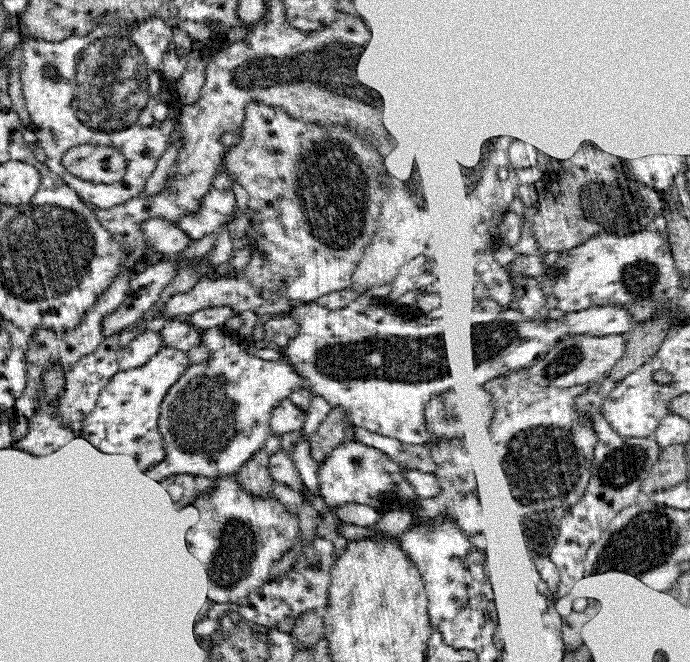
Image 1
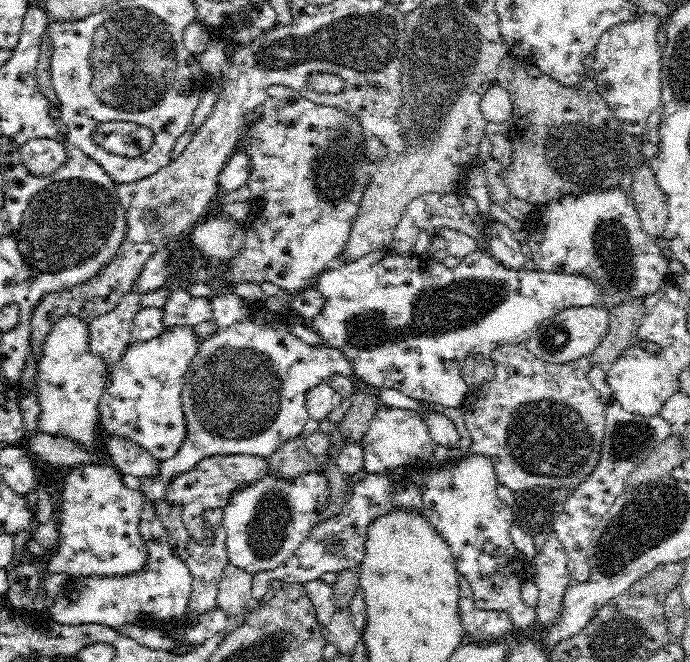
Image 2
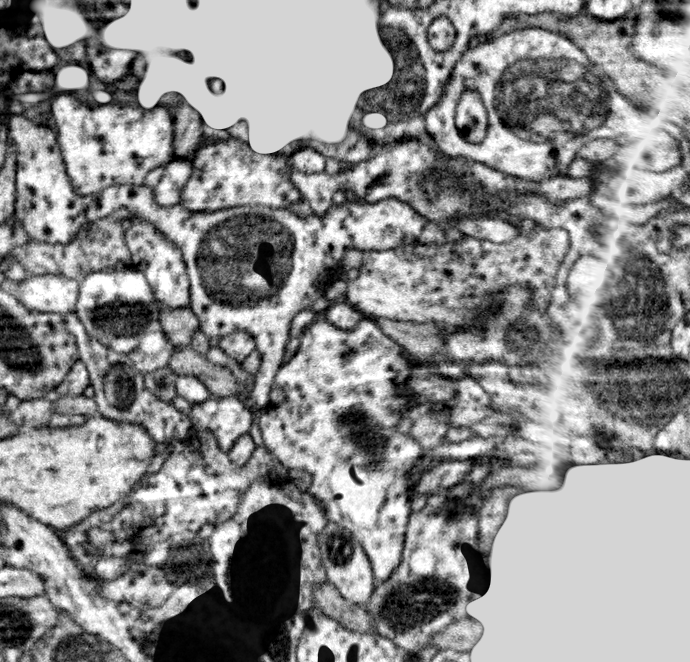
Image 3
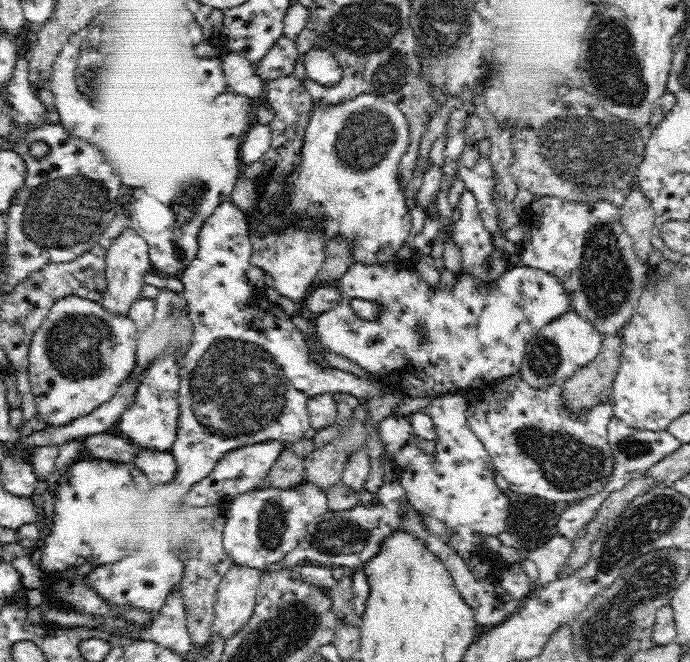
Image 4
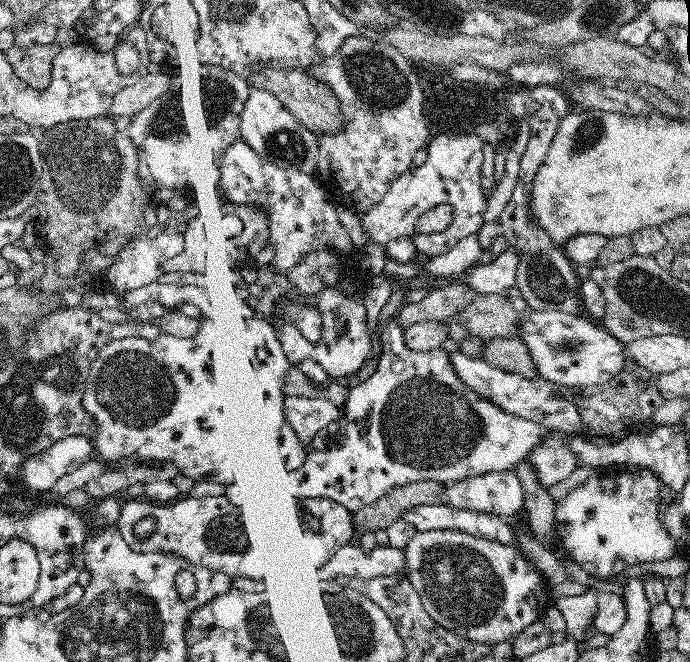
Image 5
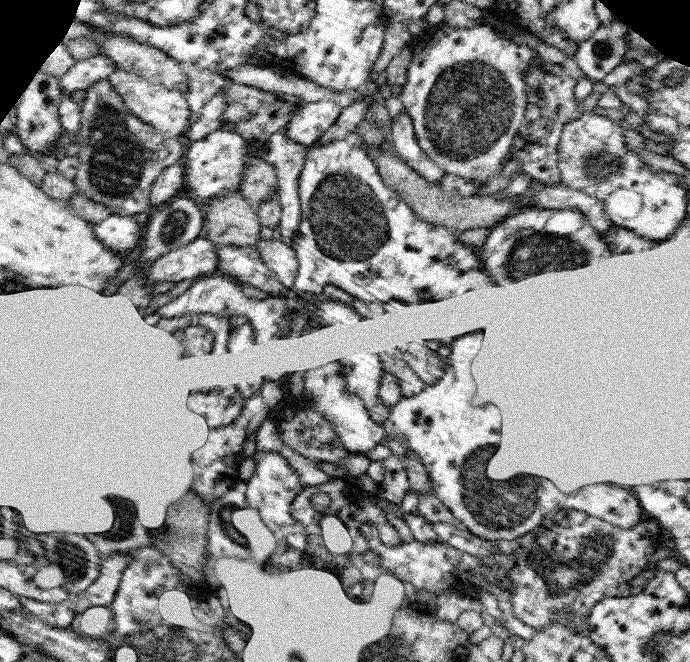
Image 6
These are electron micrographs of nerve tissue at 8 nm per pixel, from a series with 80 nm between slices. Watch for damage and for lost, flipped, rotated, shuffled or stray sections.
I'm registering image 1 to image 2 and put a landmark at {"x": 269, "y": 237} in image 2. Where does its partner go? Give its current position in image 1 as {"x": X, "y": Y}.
{"x": 261, "y": 268}

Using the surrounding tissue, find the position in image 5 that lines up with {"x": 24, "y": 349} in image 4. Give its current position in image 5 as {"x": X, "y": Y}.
{"x": 487, "y": 639}

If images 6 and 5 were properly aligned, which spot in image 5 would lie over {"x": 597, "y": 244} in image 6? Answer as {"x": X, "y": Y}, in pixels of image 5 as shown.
{"x": 216, "y": 568}

